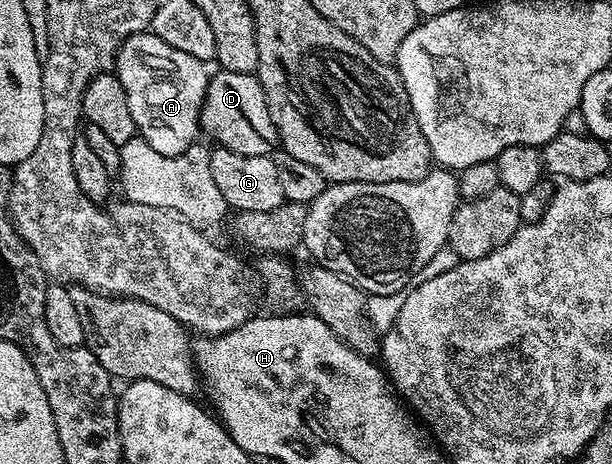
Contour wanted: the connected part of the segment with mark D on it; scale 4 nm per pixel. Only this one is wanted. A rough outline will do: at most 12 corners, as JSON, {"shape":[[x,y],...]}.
{"shape":[[218,69],[200,133],[239,156],[278,149],[256,73]]}

